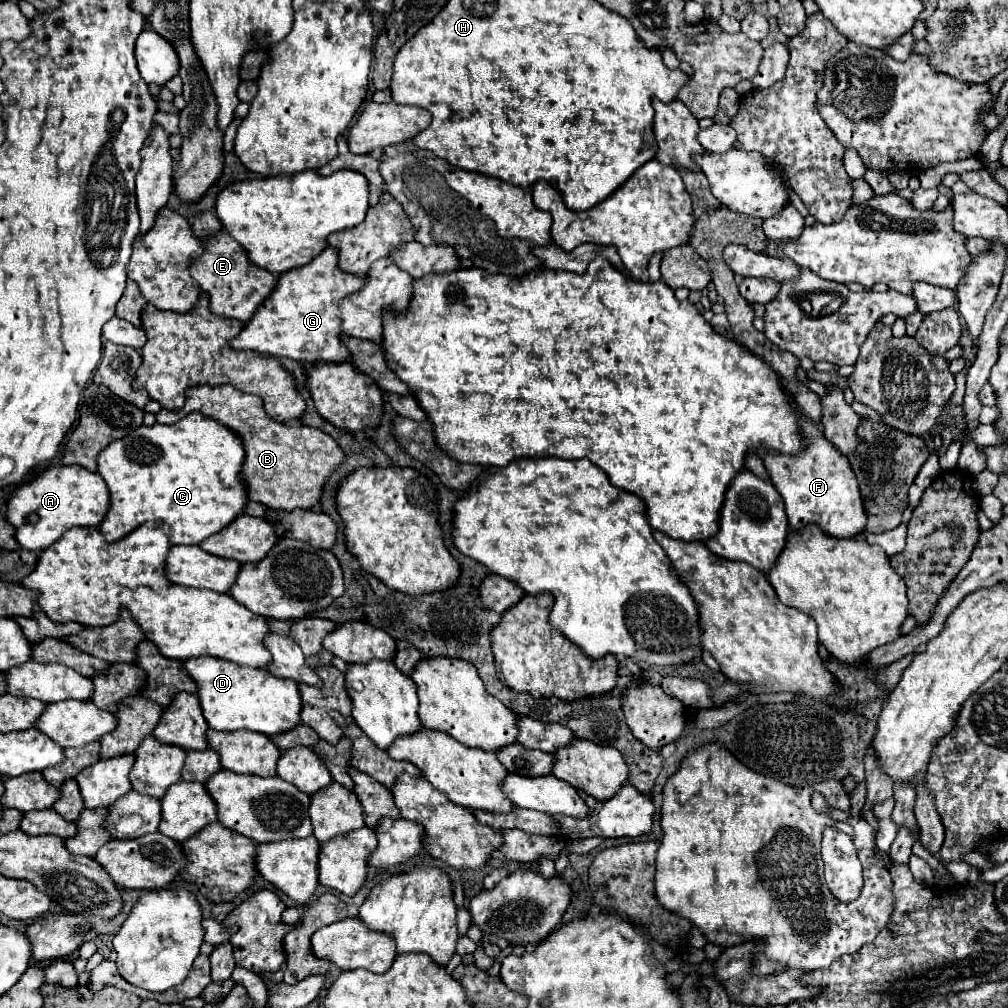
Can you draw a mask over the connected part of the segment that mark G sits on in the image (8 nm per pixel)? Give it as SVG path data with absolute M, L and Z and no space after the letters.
M327 247L313 263L279 275L275 291L261 303L253 319L231 341L233 349L251 349L263 355L289 357L305 363L343 363L349 361L349 349L343 343L345 331L341 331L339 301L361 291L367 283L365 275L345 273L337 267L339 251Z

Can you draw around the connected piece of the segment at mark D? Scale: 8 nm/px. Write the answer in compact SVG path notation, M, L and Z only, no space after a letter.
M193 657L185 661L185 669L199 687L197 697L201 701L203 715L215 731L251 729L273 737L291 731L301 723L301 693L297 683L289 679L277 679L265 669L241 667L217 657Z

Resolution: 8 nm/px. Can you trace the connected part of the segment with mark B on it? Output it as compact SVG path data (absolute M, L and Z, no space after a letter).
M229 385L191 387L191 389L187 389L187 401L185 401L183 409L179 409L179 411L161 409L155 417L157 417L159 423L171 425L173 421L181 421L185 415L189 415L193 411L199 411L207 417L213 417L213 419L225 423L237 435L241 435L243 445L245 445L245 463L243 463L241 475L245 477L245 483L247 483L247 489L249 489L249 499L259 501L259 503L267 505L269 509L289 509L289 511L293 511L293 509L313 509L313 507L317 507L319 501L321 501L323 487L325 487L327 479L345 461L345 453L341 451L341 447L337 445L337 441L331 435L323 433L321 429L305 427L305 425L303 427L287 427L287 425L271 419L269 415L265 415L265 407L263 407L261 397L237 391L235 387L229 387Z

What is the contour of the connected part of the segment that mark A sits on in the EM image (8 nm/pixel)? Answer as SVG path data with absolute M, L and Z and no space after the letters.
M51 465L37 479L33 479L31 483L19 485L13 491L7 503L7 521L17 527L15 539L23 549L45 551L49 545L57 543L57 539L61 539L61 535L71 527L99 527L101 521L105 519L103 515L107 515L109 511L109 505L111 505L109 491L99 473L85 471L83 467L77 467L77 465Z

